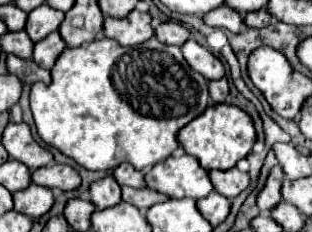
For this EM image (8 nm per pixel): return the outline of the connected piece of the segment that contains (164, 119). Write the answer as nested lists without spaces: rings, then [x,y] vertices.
[[[151,37],[149,41],[145,41],[145,43],[137,45],[137,47],[123,47],[123,45],[119,45],[117,41],[113,41],[113,39],[91,41],[91,43],[81,45],[81,47],[75,47],[75,49],[67,47],[67,49],[57,57],[57,61],[55,61],[55,65],[53,65],[53,69],[51,69],[51,77],[53,77],[53,81],[51,81],[49,85],[45,85],[45,83],[33,83],[33,85],[31,85],[31,95],[29,95],[29,99],[31,99],[31,113],[33,113],[33,119],[35,119],[39,137],[41,137],[47,145],[59,149],[63,155],[75,159],[81,167],[85,167],[85,169],[89,169],[89,171],[115,169],[115,167],[119,167],[121,163],[131,163],[131,165],[133,165],[135,169],[139,169],[139,171],[145,171],[145,169],[153,167],[155,163],[167,159],[167,157],[171,155],[171,151],[179,147],[179,143],[177,143],[177,131],[179,131],[183,125],[187,125],[191,119],[195,119],[197,115],[201,115],[201,113],[207,109],[207,105],[209,105],[207,79],[205,79],[203,75],[199,75],[197,71],[193,71],[193,69],[187,65],[187,61],[185,61],[185,57],[183,57],[183,53],[181,53],[179,47],[165,45],[165,43],[157,41],[155,37]]]

